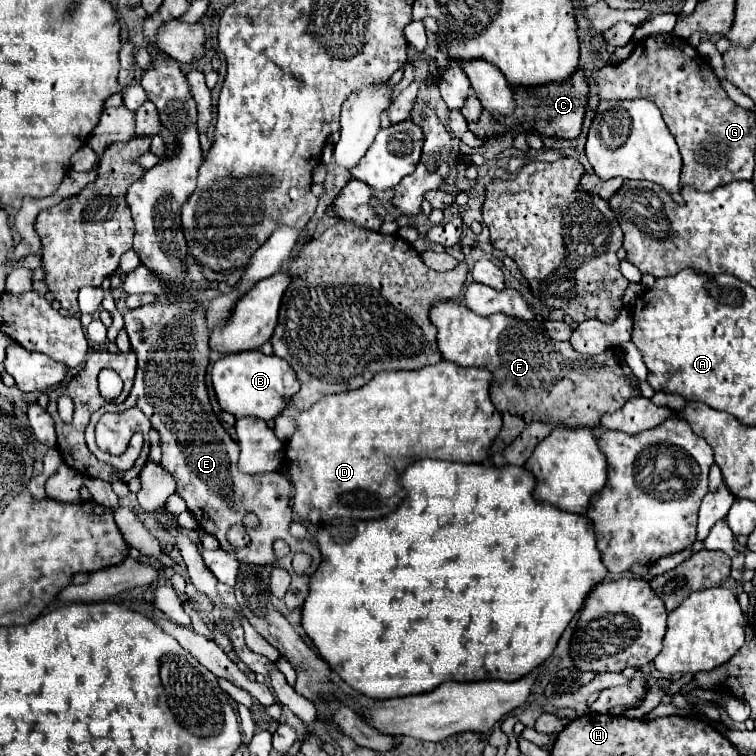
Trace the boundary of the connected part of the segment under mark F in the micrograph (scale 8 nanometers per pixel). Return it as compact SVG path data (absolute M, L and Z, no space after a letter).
M444 301L432 307L430 321L438 329L438 347L442 357L462 367L488 367L494 377L490 385L490 399L494 407L500 413L510 411L512 415L524 417L526 423L544 421L564 427L594 427L600 423L600 415L608 411L618 411L626 403L626 399L640 395L638 381L630 367L624 363L622 353L618 353L616 349L606 349L600 355L584 357L582 353L574 351L568 341L554 341L542 329L538 319L522 321L518 317L508 317L502 313L480 317L462 303Z

